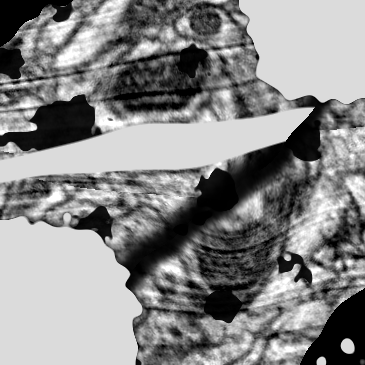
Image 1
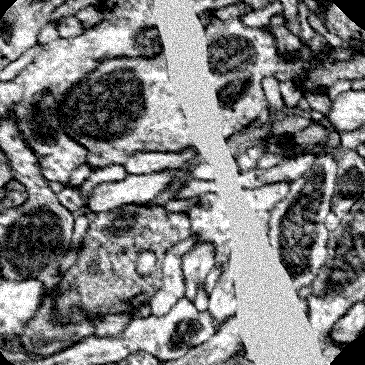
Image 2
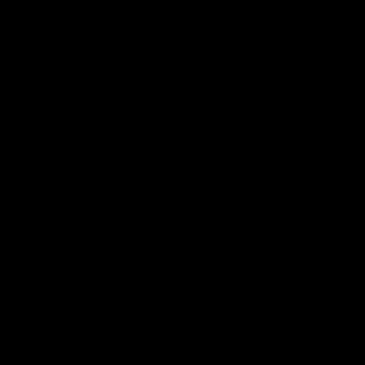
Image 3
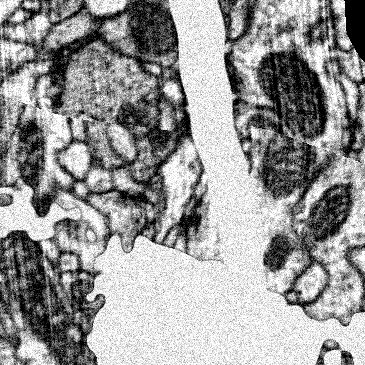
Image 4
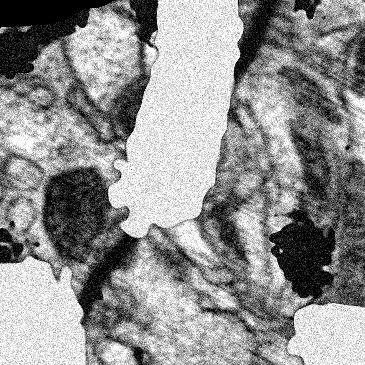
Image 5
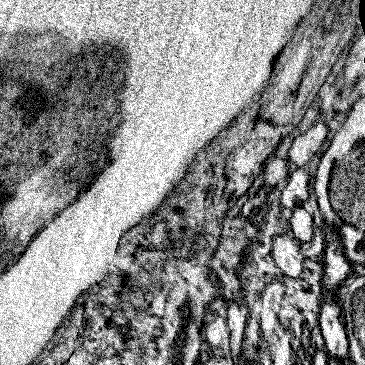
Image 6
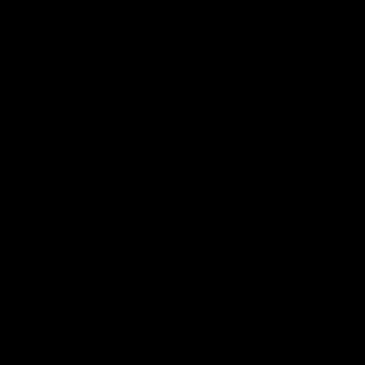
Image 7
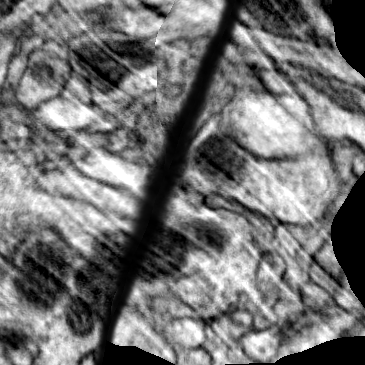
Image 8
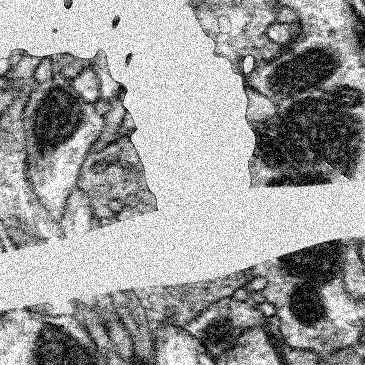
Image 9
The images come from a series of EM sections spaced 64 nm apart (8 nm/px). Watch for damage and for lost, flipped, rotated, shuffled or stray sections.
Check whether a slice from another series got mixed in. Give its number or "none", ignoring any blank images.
6

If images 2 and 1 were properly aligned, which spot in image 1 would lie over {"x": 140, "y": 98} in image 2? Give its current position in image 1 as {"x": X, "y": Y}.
{"x": 239, "y": 226}

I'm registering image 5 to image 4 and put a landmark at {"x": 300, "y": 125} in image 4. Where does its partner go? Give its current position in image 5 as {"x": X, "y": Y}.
{"x": 86, "y": 247}

